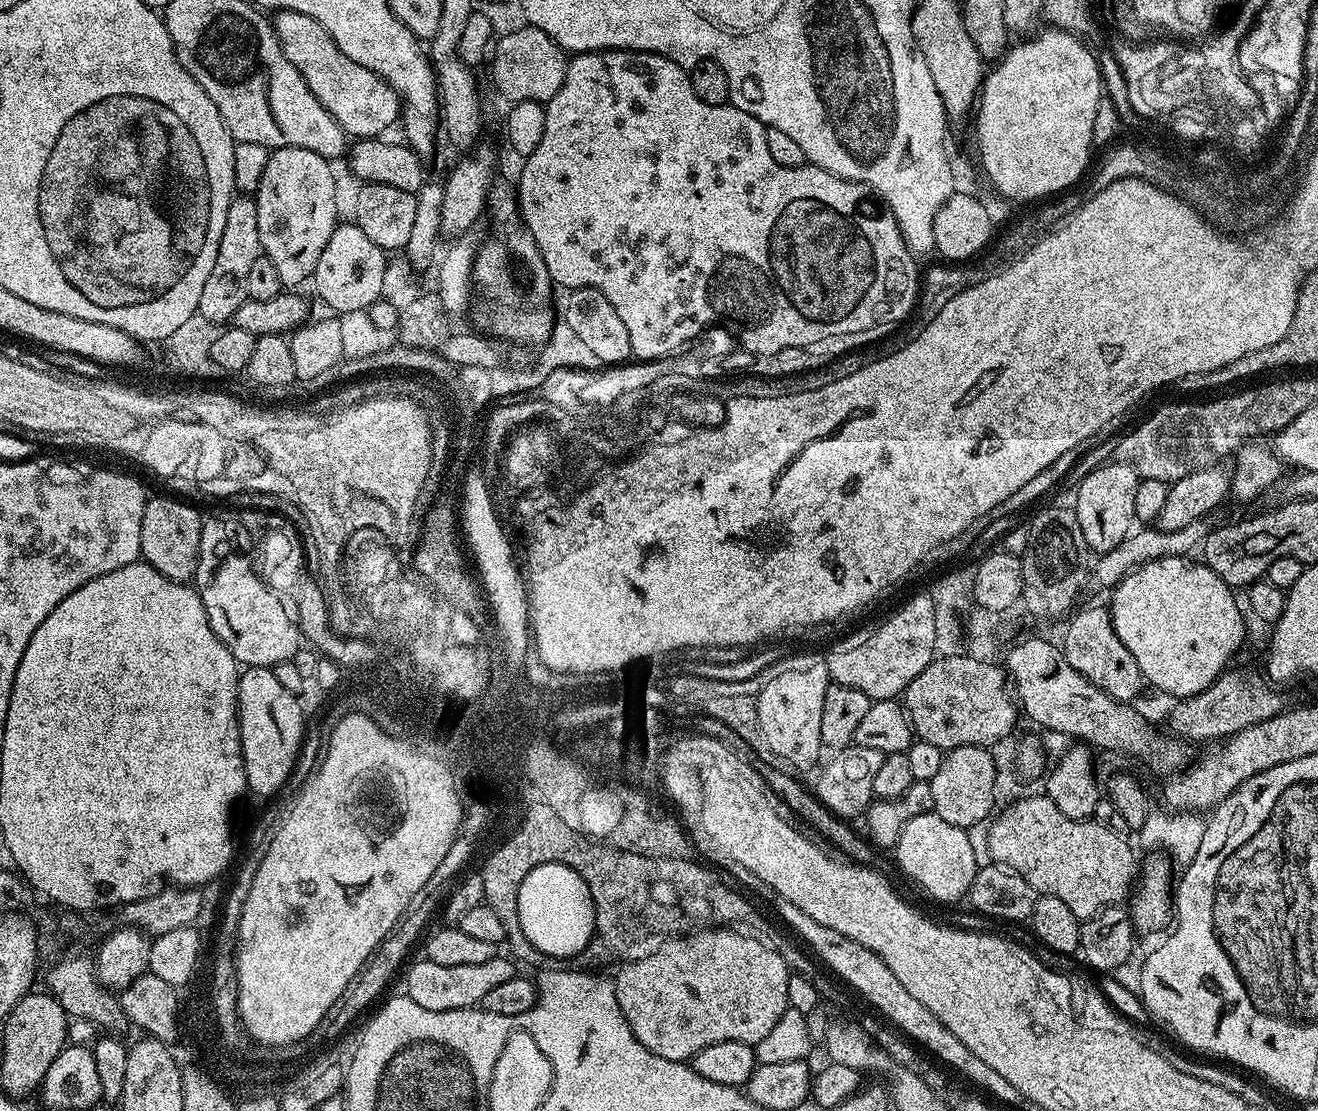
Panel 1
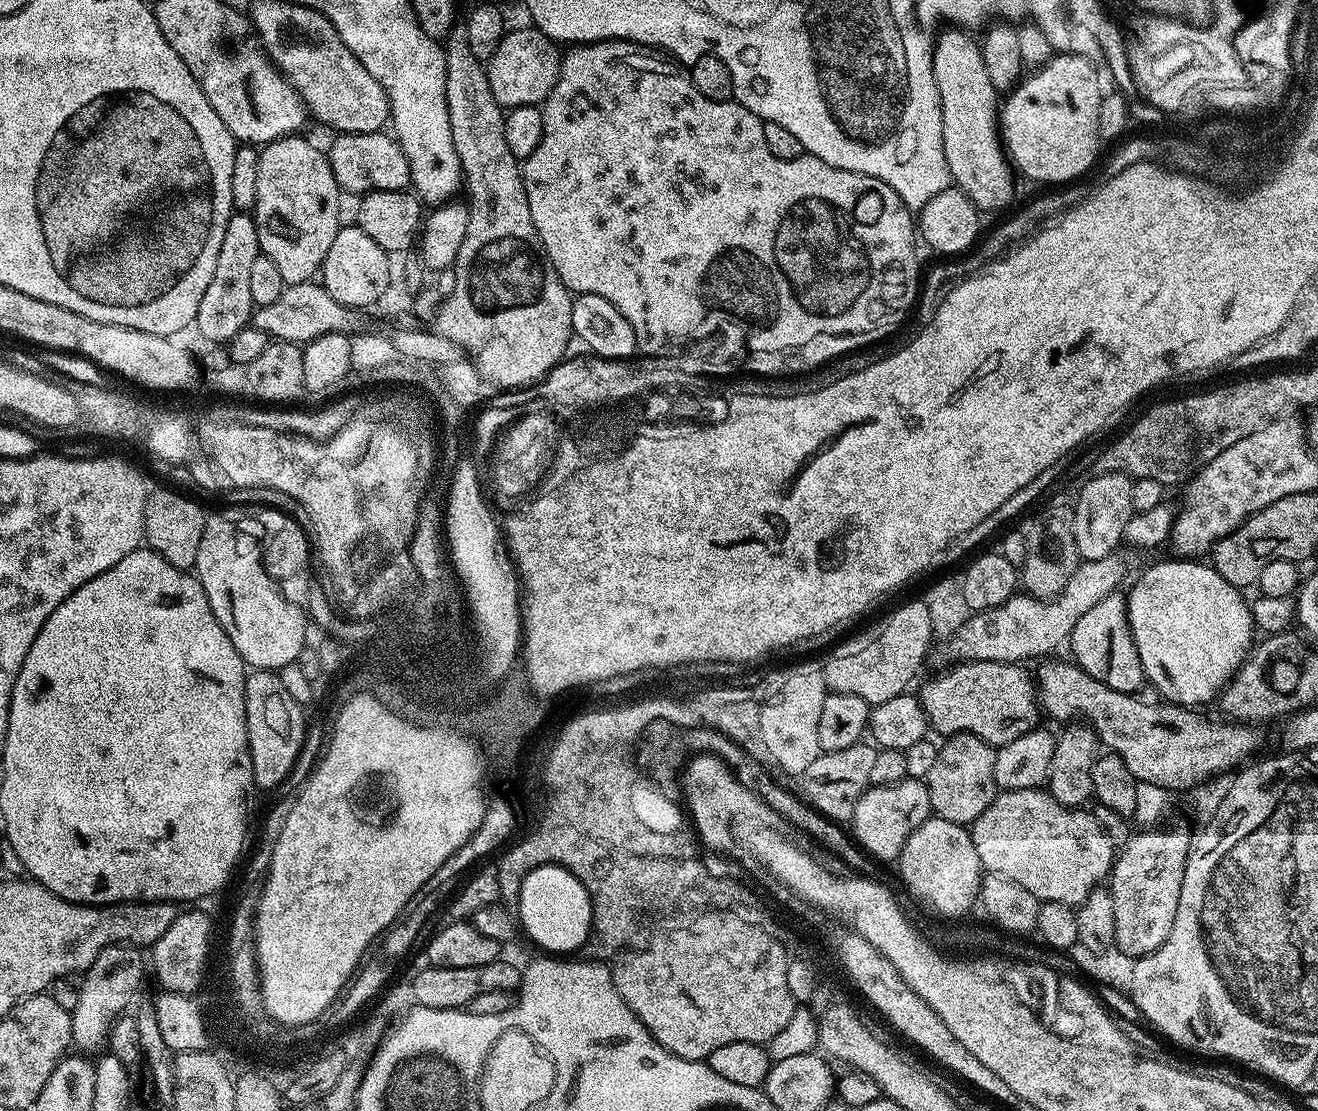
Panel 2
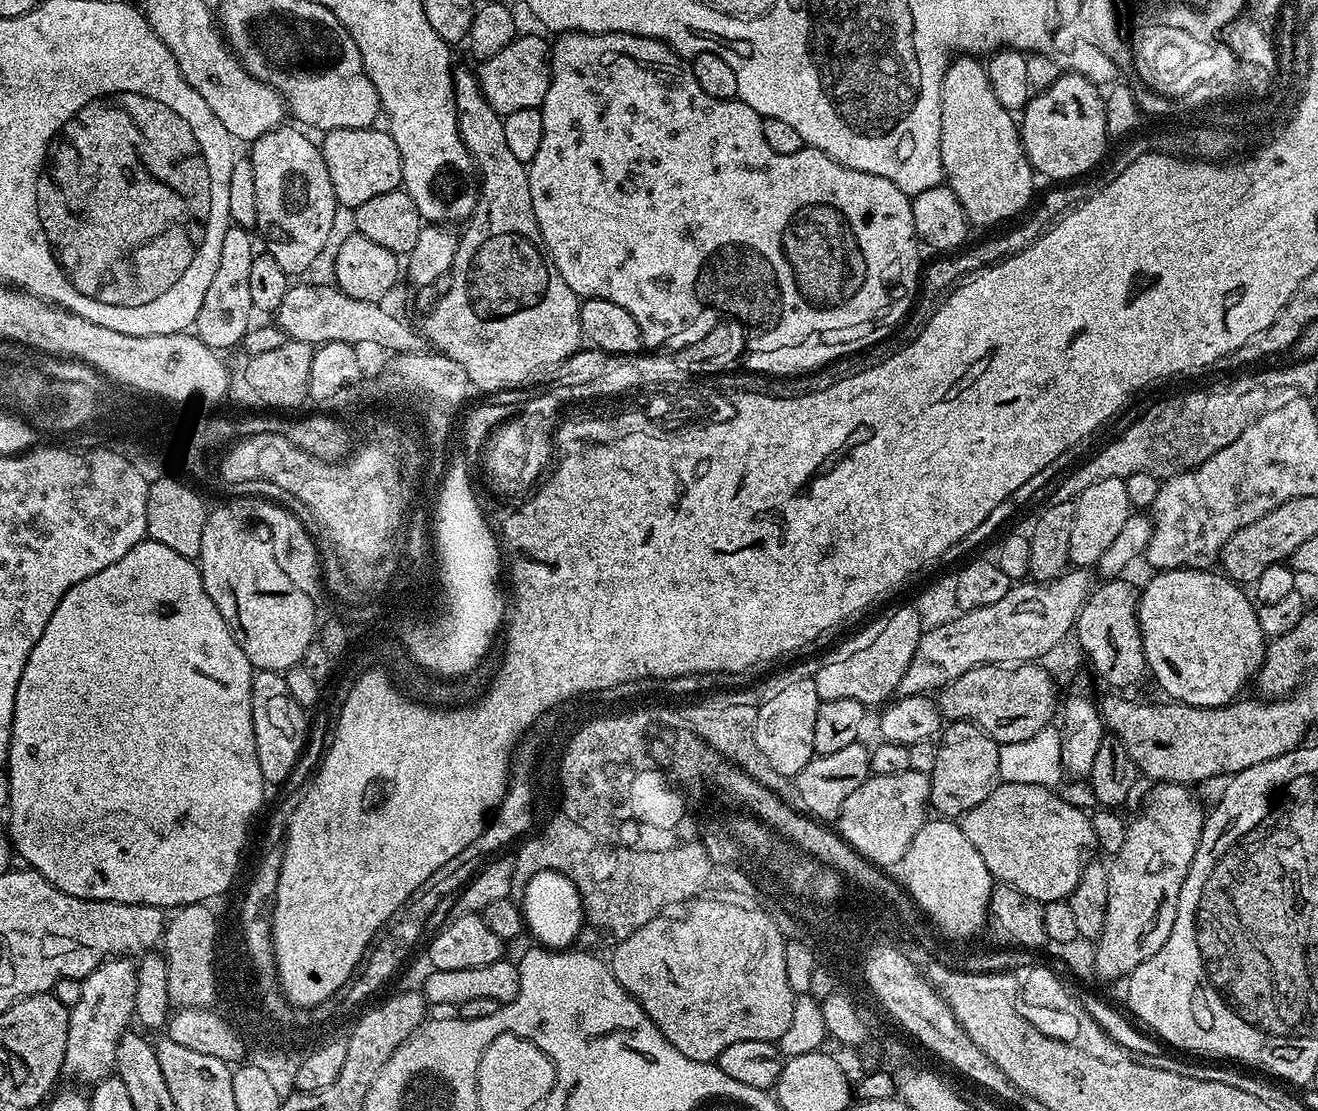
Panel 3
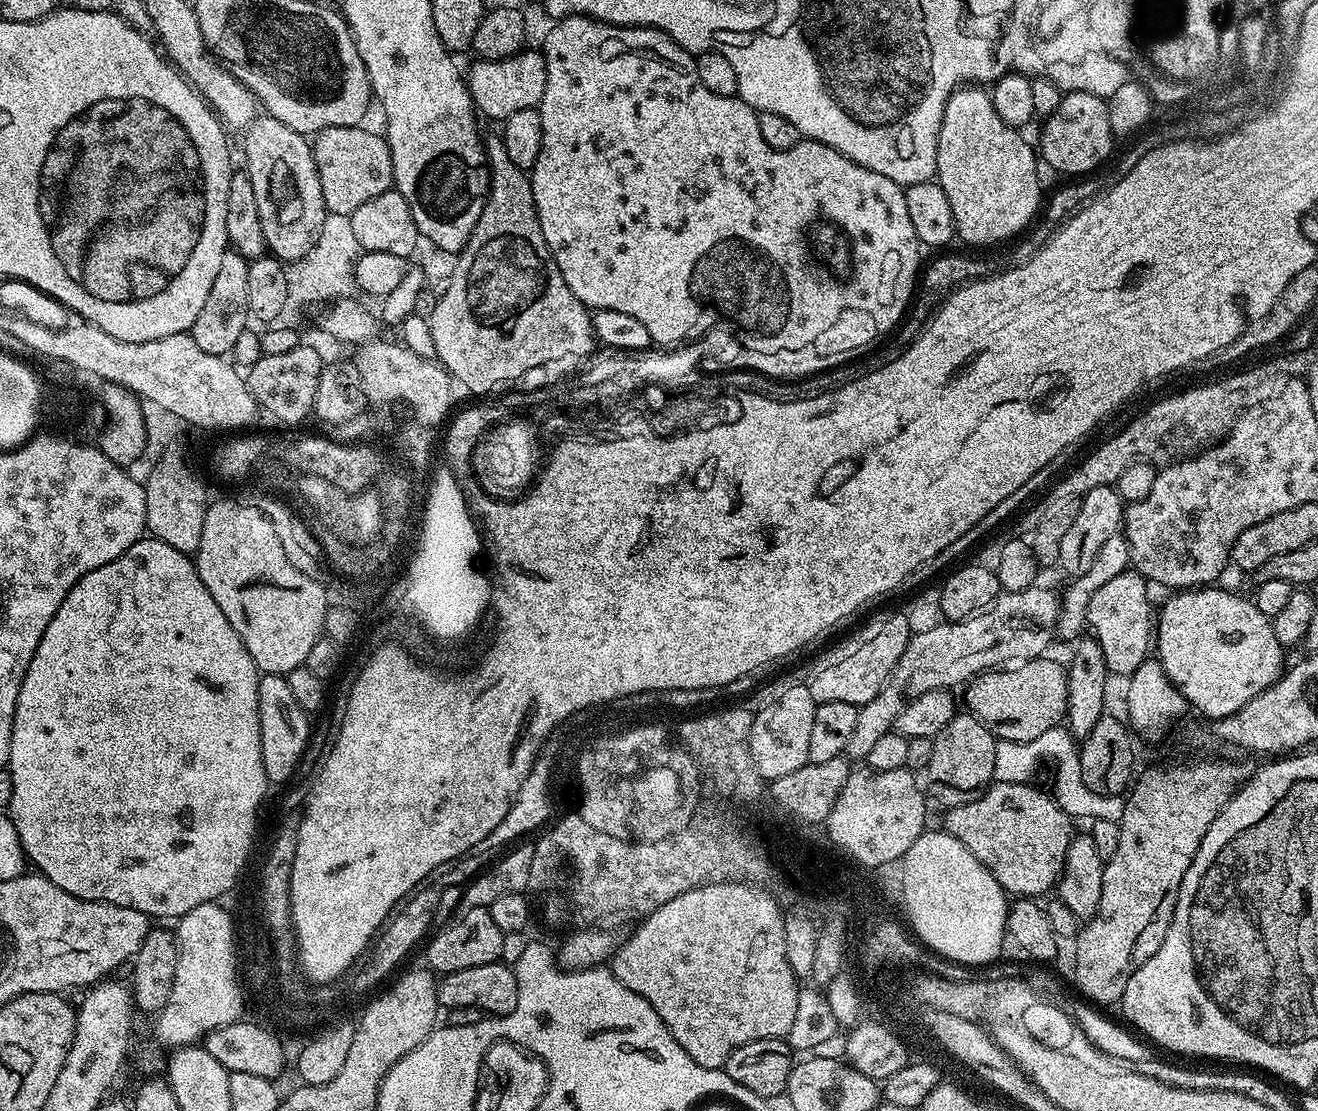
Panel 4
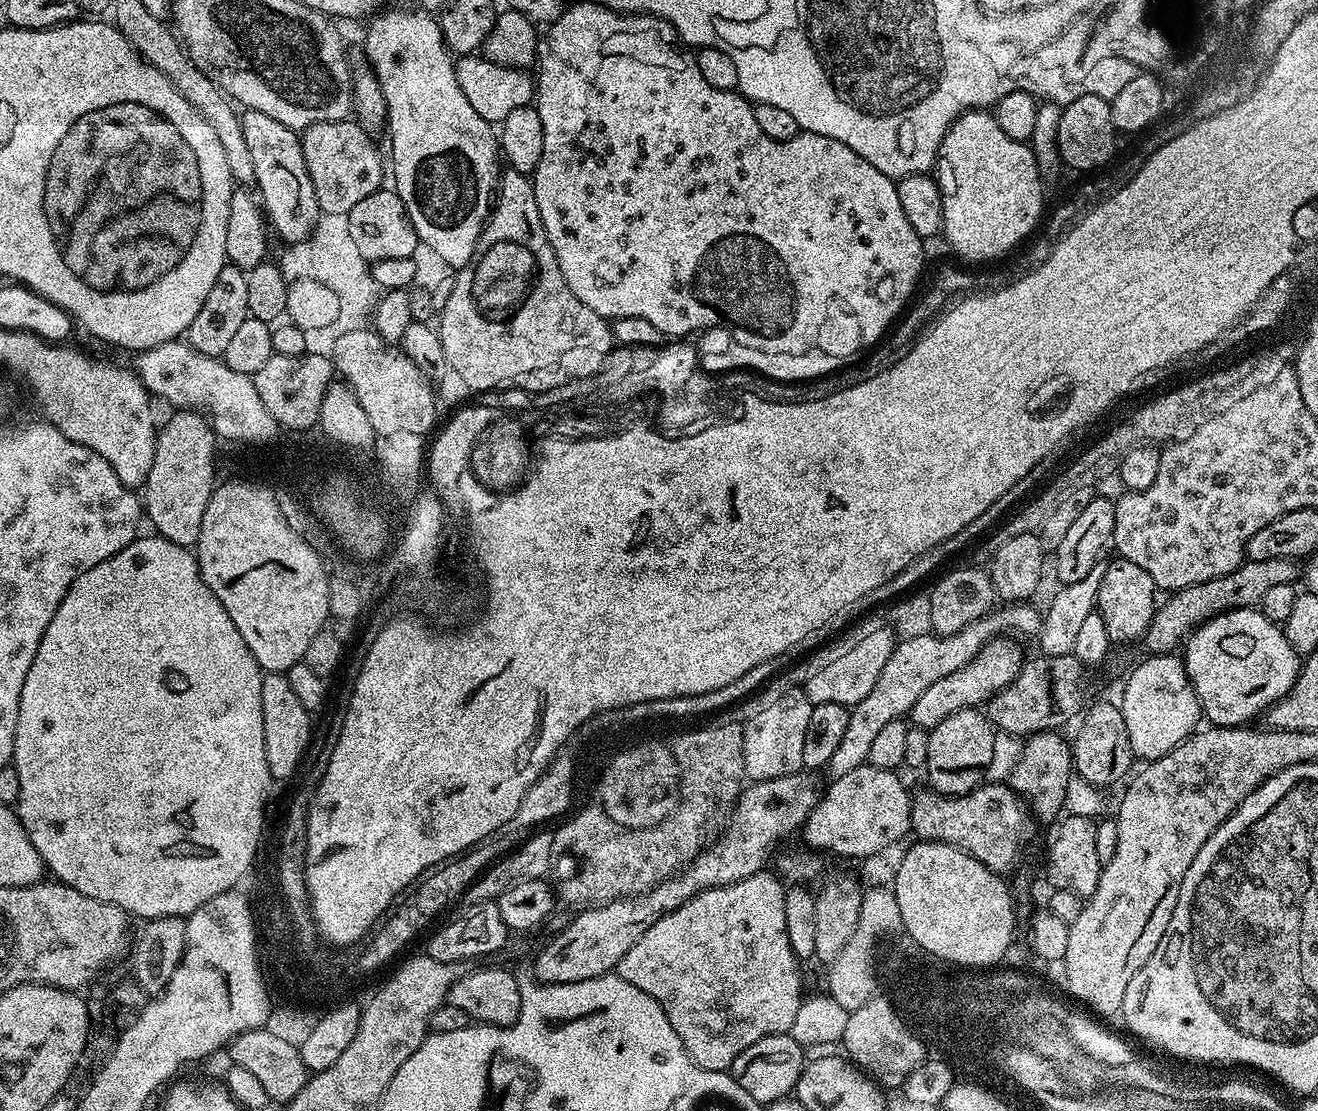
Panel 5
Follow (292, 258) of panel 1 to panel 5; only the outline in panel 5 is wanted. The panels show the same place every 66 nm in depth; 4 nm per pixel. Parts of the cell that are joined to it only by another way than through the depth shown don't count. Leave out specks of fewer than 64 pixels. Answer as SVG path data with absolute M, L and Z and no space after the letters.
M251 110L241 115L240 121L246 146L254 161L254 188L271 231L276 231L285 245L302 242L314 230L321 211L314 194L314 182L310 182L306 170L306 158L302 154L297 129L282 126L282 122L274 122L274 118L267 114Z

